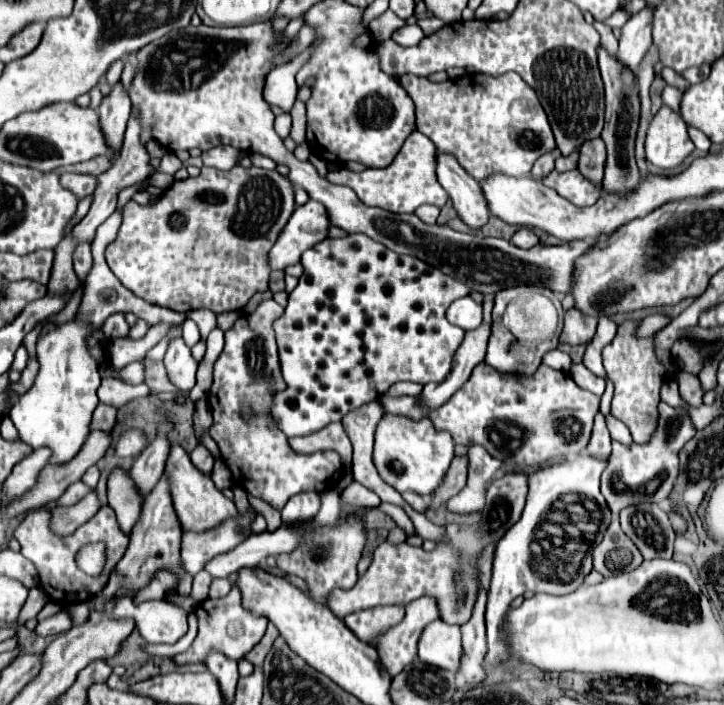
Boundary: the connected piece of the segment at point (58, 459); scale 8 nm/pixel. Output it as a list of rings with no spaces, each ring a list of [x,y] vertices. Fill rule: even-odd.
[[[79,317],[53,327],[49,333],[37,339],[39,373],[31,389],[23,393],[11,407],[9,417],[17,427],[21,441],[31,445],[33,449],[51,449],[49,465],[63,465],[71,461],[89,435],[91,415],[99,405],[97,389],[101,385],[99,365],[89,349],[101,343],[105,343],[103,331],[93,327],[91,321]]]

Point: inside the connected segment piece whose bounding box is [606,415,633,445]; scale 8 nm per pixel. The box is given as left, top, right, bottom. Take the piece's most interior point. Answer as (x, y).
(618, 431)

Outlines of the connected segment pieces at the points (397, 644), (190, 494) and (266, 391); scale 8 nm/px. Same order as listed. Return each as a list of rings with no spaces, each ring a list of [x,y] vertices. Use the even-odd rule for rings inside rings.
[[[421,597],[407,605],[407,613],[397,627],[391,627],[373,639],[371,645],[389,675],[401,673],[417,657],[417,639],[423,627],[435,619],[439,619],[435,599]]]
[[[171,441],[171,449],[169,449],[169,457],[165,463],[165,475],[169,481],[169,493],[173,499],[173,509],[177,513],[177,519],[181,523],[181,527],[185,531],[207,531],[211,527],[215,527],[217,523],[225,521],[227,517],[237,515],[237,507],[231,499],[227,499],[211,481],[209,475],[203,475],[201,471],[197,471],[197,467],[193,467],[187,451]]]
[[[267,299],[257,307],[255,313],[241,315],[235,321],[235,325],[229,331],[225,331],[225,349],[215,361],[213,385],[207,397],[211,415],[213,415],[213,425],[209,427],[209,435],[217,441],[221,457],[233,473],[233,483],[243,487],[249,495],[267,501],[275,509],[281,509],[289,501],[289,497],[297,493],[303,493],[303,491],[321,493],[321,491],[335,487],[335,483],[341,479],[341,473],[343,473],[341,457],[337,451],[319,451],[319,455],[297,455],[289,447],[285,433],[277,429],[269,413],[273,407],[273,395],[285,389],[285,381],[281,377],[281,367],[279,367],[279,357],[277,357],[277,343],[275,343],[275,335],[271,327],[273,321],[279,319],[281,313],[283,313],[283,307],[277,305],[273,299]],[[243,407],[251,409],[249,419],[243,419]]]

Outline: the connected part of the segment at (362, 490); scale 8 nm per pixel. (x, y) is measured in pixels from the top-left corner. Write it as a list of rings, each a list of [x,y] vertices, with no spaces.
[[[353,481],[353,483],[343,491],[343,501],[353,503],[353,505],[363,505],[363,507],[377,507],[377,505],[381,503],[379,497],[377,497],[371,489],[363,487],[363,485],[357,483],[357,481]]]

